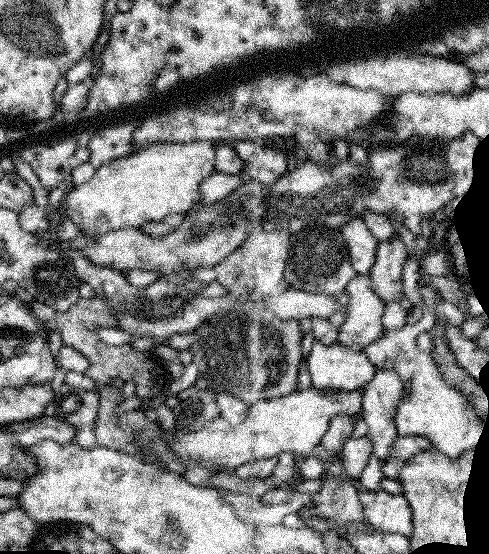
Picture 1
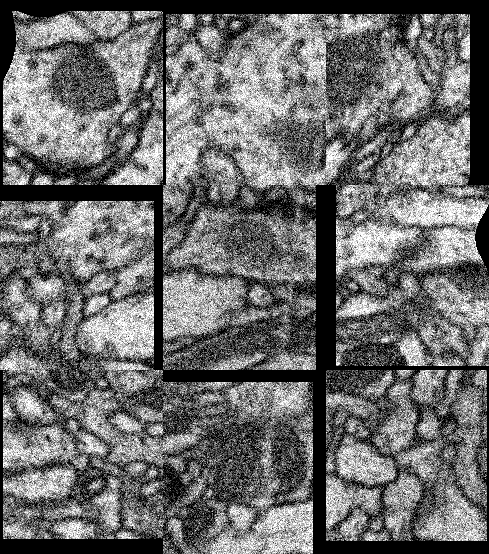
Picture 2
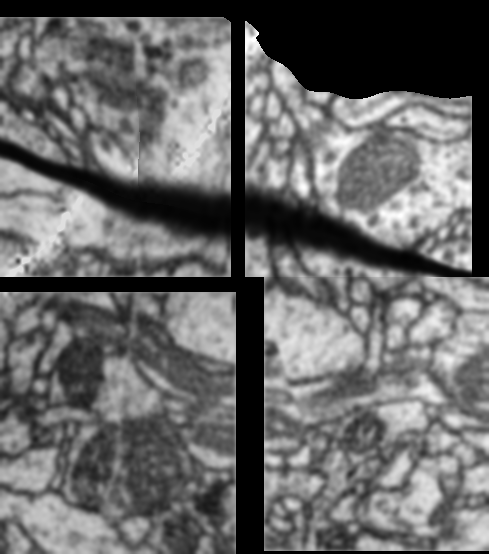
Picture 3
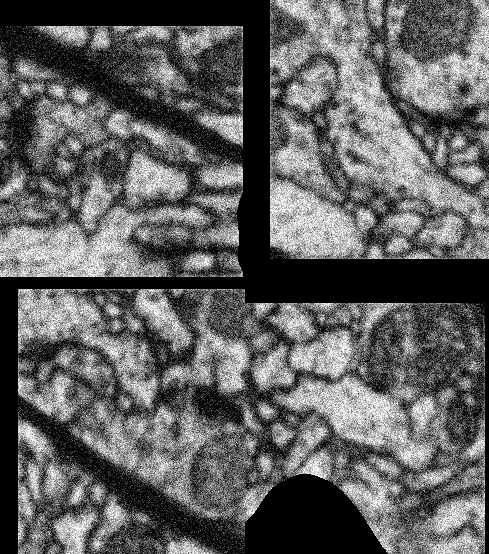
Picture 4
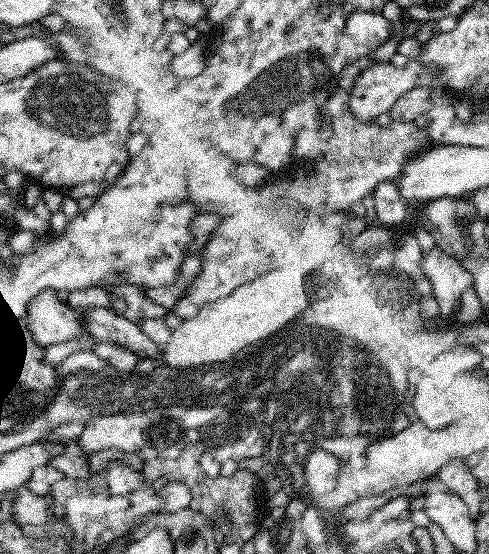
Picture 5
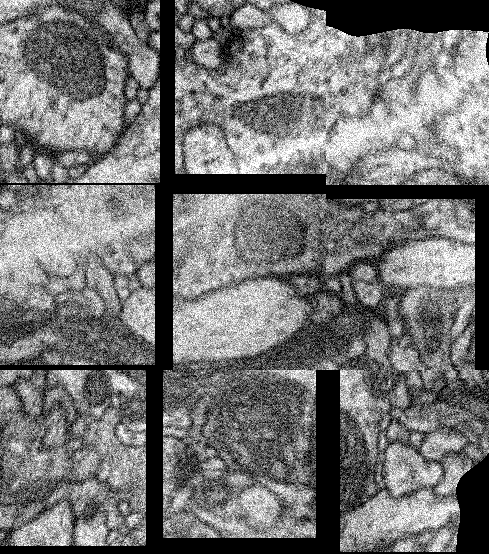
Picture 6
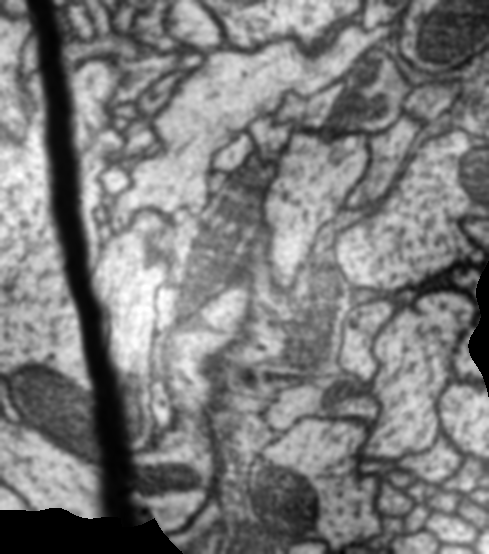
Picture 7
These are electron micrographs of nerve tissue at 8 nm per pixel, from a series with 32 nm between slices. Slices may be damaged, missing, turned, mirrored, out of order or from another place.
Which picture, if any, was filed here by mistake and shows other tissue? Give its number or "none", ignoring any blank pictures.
7

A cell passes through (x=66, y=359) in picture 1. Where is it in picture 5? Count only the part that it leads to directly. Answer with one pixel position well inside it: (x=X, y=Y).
(x=177, y=496)

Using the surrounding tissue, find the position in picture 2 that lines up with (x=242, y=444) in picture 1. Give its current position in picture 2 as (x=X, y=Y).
(x=251, y=548)

